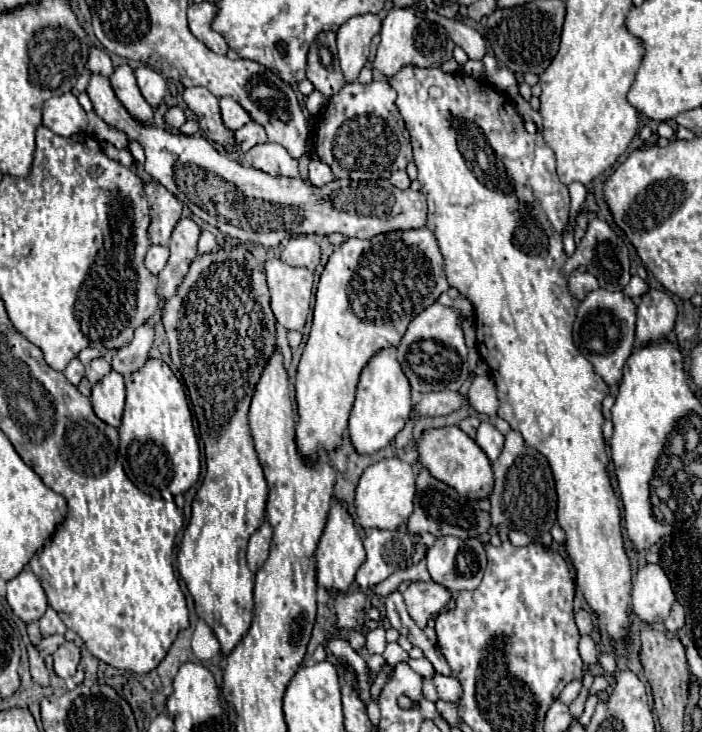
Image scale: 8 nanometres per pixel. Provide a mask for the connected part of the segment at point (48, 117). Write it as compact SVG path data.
M72 92L54 96L44 102L44 126L60 136L72 136L86 130L86 112Z

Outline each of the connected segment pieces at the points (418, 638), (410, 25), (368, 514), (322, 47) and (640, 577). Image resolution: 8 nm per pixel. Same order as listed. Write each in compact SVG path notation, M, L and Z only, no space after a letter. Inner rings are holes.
M394 590L392 594L388 594L388 598L386 598L386 616L388 616L392 628L396 628L400 634L408 636L408 640L412 642L412 646L418 646L424 652L424 656L432 662L434 670L438 670L444 676L450 676L450 666L442 658L438 646L434 642L430 642L426 638L426 634L416 626L416 622L408 616L406 604L404 604L402 594L398 590Z
M392 8L386 14L386 18L382 20L380 36L382 36L382 40L380 40L376 56L372 60L372 68L388 78L394 76L406 64L412 64L418 68L440 68L440 64L446 58L452 58L454 42L450 40L448 32L440 24L426 20L414 8Z
M396 456L394 458L384 458L372 466L368 466L360 482L356 486L354 494L354 506L358 514L358 524L368 530L368 528L380 528L380 530L396 530L400 524L408 520L412 514L412 500L416 492L416 474L410 464L400 462Z
M320 32L308 50L306 78L320 90L326 98L336 94L346 82L338 66L336 52L336 32Z
M644 564L632 582L632 610L634 614L652 624L666 618L676 596L672 584L660 564Z

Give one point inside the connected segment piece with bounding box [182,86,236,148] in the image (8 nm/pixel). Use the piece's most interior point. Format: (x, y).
(199, 101)

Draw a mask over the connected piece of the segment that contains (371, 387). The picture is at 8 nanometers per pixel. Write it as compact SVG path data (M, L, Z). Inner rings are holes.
M394 348L380 350L362 370L356 402L350 412L350 442L358 454L374 454L388 446L394 436L404 428L410 418L412 400L410 400L410 384L402 374L402 366L396 360Z

